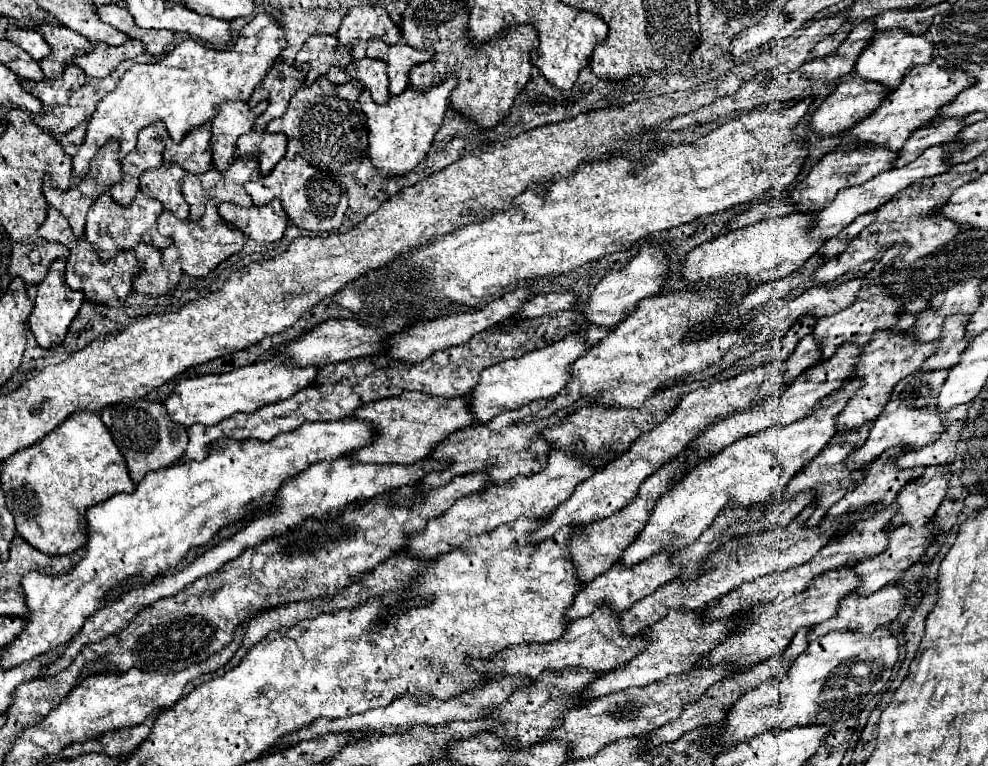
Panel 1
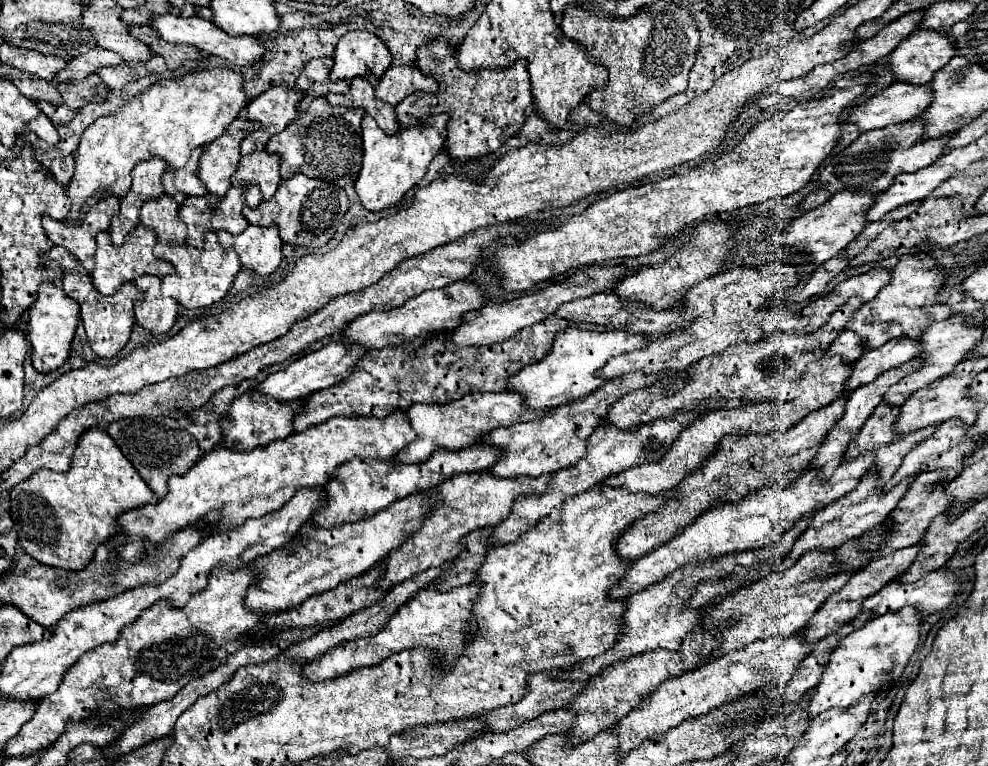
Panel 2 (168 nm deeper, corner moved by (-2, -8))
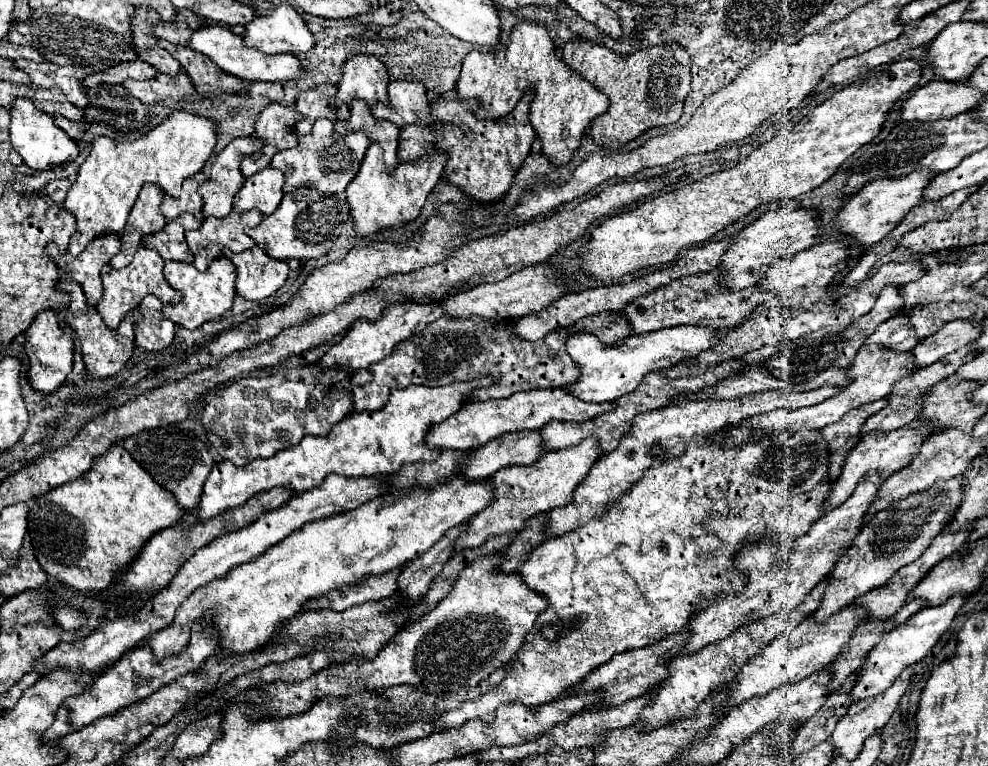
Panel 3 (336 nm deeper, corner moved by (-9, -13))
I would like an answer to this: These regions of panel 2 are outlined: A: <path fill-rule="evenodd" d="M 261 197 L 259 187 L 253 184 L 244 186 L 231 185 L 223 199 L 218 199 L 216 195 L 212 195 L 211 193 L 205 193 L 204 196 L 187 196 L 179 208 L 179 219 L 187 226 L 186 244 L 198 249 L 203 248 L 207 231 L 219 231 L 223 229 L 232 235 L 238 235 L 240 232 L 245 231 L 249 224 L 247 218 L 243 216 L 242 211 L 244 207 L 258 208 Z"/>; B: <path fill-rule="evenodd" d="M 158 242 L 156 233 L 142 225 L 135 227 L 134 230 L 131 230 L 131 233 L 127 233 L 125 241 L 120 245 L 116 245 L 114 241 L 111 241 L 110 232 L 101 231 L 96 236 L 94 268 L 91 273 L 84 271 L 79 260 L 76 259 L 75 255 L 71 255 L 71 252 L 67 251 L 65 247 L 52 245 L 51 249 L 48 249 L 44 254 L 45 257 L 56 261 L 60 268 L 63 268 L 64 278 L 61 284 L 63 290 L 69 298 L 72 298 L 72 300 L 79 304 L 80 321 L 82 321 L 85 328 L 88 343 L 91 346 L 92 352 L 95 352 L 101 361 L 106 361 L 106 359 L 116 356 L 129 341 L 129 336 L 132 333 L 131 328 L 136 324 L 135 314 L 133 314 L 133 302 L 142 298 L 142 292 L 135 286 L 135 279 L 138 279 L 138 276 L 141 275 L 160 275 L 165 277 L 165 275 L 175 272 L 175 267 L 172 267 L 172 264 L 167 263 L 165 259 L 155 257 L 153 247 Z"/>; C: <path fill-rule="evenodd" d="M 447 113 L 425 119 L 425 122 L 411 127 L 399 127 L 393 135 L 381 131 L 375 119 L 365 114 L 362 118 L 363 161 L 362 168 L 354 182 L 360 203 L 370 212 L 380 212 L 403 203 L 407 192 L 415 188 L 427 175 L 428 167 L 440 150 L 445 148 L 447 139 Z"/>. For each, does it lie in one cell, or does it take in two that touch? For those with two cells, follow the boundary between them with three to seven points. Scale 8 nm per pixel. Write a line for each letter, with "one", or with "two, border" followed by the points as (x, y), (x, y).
A: one
B: two, border (90, 273), (92, 284), (104, 295), (111, 294), (124, 282), (133, 281)
C: one

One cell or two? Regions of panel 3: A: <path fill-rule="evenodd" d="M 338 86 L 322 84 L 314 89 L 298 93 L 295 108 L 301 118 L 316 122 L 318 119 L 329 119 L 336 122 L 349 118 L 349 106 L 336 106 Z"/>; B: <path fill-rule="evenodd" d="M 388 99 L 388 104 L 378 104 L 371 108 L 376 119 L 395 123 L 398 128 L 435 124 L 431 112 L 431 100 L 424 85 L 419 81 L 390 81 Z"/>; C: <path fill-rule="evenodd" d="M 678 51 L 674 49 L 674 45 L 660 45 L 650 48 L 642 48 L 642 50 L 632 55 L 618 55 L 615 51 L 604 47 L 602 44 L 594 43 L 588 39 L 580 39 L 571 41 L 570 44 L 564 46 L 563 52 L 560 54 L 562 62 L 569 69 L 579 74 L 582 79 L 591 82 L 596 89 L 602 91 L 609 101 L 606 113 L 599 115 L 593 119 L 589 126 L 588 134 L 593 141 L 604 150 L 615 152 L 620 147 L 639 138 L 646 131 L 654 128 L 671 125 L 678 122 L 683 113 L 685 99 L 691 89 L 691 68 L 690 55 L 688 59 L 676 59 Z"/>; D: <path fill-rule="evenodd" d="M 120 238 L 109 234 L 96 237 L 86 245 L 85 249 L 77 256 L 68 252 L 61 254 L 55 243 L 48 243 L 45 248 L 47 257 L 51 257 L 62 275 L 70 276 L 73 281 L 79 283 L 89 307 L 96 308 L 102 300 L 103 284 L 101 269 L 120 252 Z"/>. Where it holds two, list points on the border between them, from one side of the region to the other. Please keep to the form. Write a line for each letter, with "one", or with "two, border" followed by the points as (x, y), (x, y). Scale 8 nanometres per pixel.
A: one
B: one
C: one
D: one

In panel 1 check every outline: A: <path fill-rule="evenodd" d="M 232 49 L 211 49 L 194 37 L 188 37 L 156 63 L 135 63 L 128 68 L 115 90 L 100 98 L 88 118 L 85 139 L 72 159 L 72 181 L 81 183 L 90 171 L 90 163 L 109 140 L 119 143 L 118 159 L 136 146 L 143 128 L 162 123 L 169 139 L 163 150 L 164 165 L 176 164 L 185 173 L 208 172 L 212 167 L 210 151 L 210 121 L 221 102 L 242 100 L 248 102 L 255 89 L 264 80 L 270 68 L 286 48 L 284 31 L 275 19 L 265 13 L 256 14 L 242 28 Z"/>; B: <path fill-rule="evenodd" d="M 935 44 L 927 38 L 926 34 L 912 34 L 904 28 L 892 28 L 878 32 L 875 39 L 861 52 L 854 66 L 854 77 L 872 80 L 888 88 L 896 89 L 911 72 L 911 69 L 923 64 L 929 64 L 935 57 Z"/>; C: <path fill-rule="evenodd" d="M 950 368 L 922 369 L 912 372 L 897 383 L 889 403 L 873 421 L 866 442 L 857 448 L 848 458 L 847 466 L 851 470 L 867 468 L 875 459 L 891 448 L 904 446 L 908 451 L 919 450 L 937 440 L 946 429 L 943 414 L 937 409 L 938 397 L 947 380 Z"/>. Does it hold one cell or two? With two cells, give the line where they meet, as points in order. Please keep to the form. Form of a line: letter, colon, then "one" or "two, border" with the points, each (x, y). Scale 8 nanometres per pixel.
A: two, border (209, 123), (203, 123), (179, 142), (169, 139)
B: one
C: one

